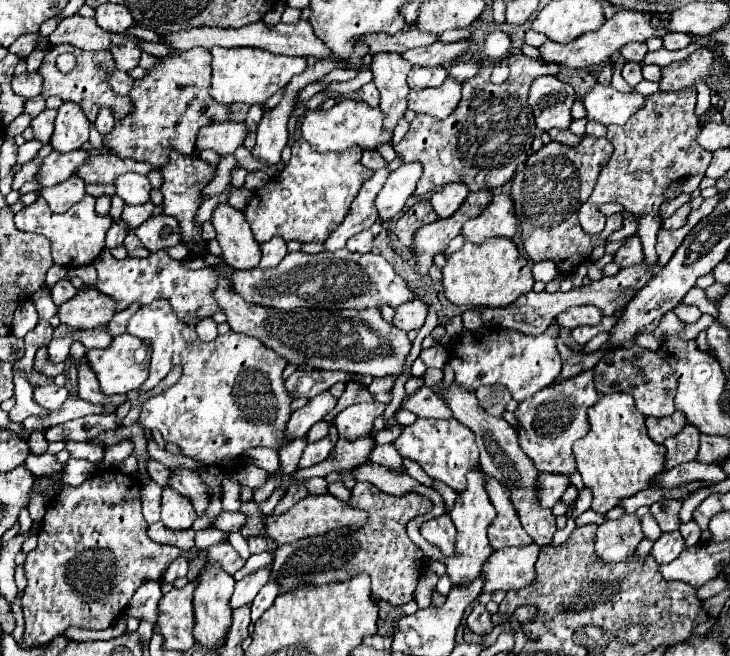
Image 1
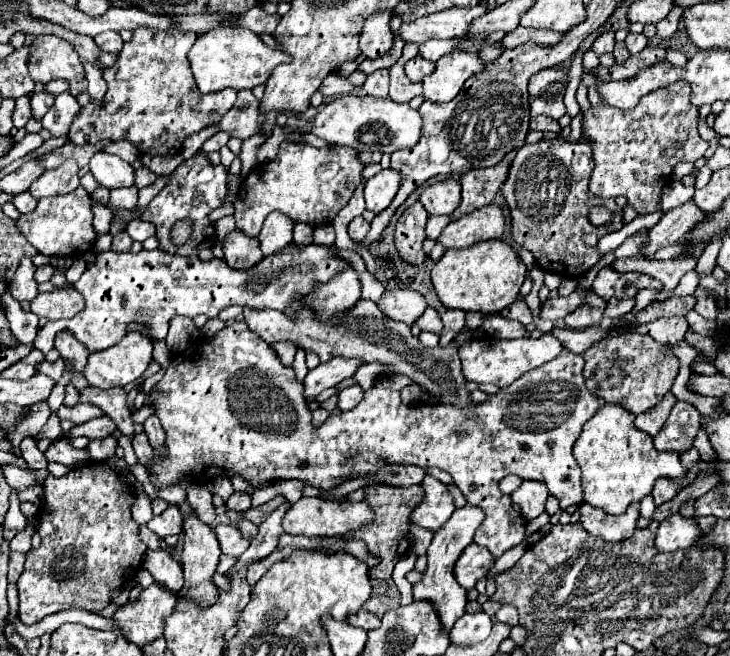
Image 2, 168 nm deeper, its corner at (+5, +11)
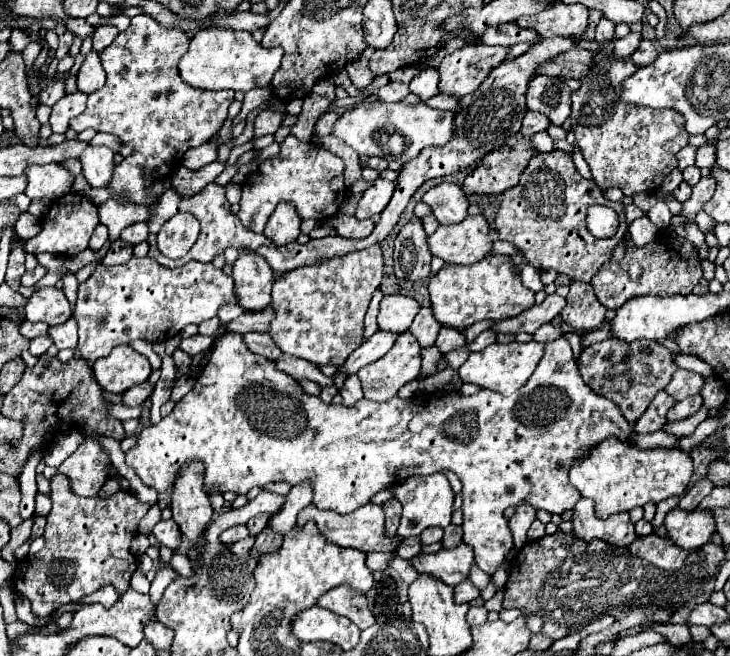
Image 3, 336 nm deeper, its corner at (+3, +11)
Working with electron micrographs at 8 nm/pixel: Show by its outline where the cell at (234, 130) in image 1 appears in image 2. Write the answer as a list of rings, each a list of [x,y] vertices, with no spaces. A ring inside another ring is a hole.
[[[238,91],[238,99],[234,107],[222,117],[218,123],[222,131],[228,131],[232,137],[248,139],[260,131],[258,123],[258,99],[252,95],[252,91]]]

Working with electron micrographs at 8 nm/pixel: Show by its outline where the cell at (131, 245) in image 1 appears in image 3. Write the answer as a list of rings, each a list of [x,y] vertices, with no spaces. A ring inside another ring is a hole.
[[[116,239],[116,241],[112,243],[112,247],[110,247],[110,251],[106,253],[106,257],[102,259],[102,265],[112,267],[112,265],[120,265],[120,263],[130,261],[132,255],[134,255],[132,249],[134,249],[134,245],[126,245],[126,241]]]

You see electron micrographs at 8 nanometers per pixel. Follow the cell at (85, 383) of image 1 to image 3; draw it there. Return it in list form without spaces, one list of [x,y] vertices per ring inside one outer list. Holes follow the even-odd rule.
[[[68,319],[62,325],[50,327],[50,337],[58,349],[76,349],[78,347],[78,325],[74,319]]]

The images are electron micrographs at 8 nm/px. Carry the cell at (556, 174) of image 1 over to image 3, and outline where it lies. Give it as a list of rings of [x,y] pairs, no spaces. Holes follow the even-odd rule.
[[[560,149],[536,153],[522,171],[520,183],[502,195],[502,205],[496,215],[496,231],[498,239],[520,247],[528,259],[528,265],[538,271],[554,269],[570,279],[590,283],[594,273],[610,261],[612,249],[626,233],[624,205],[608,201],[594,181],[584,179],[578,173],[570,153]],[[594,203],[612,207],[620,217],[620,227],[610,239],[596,239],[586,229],[586,209]]]

